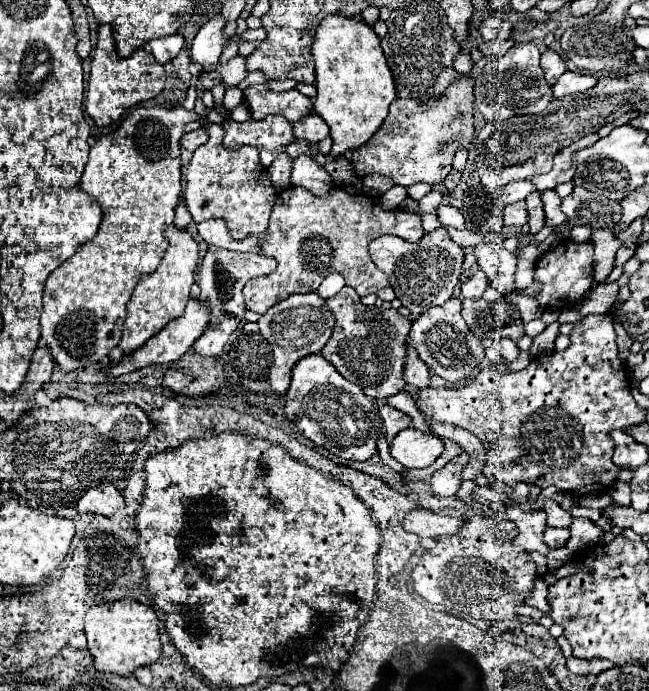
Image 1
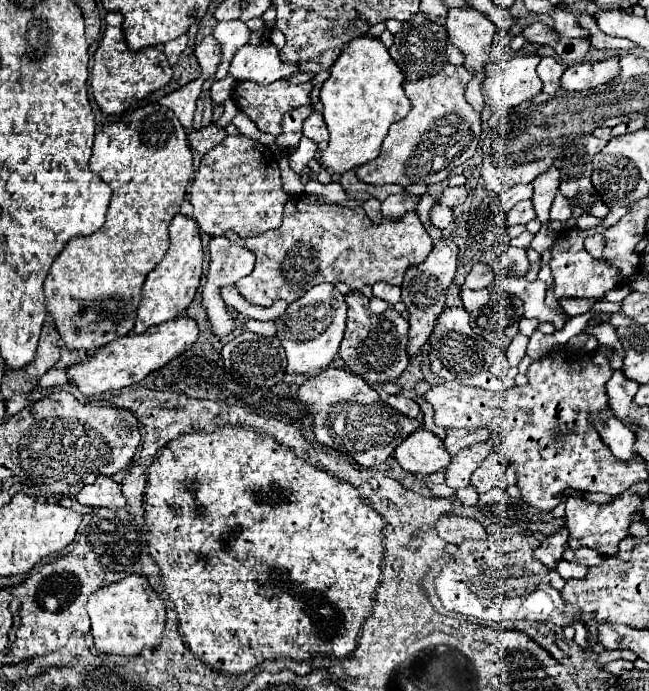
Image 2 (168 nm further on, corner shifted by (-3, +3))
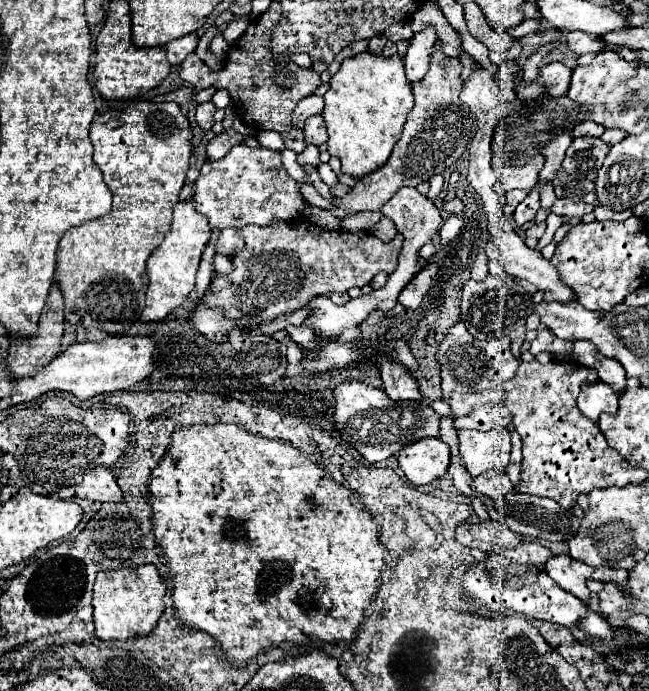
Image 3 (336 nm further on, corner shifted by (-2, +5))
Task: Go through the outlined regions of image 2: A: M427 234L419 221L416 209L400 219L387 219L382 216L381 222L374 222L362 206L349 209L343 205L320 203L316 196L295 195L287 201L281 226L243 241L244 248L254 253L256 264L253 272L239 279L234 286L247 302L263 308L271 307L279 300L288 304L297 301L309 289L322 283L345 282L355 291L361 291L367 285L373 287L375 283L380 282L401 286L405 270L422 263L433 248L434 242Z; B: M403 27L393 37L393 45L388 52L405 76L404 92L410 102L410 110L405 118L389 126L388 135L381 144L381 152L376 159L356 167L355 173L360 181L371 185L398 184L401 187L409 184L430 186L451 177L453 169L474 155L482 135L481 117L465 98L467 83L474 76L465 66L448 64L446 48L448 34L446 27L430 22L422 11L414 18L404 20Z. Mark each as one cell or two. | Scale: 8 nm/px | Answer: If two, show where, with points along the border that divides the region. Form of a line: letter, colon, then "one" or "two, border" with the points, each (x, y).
A: one
B: two, border (448, 64), (435, 74), (405, 82)

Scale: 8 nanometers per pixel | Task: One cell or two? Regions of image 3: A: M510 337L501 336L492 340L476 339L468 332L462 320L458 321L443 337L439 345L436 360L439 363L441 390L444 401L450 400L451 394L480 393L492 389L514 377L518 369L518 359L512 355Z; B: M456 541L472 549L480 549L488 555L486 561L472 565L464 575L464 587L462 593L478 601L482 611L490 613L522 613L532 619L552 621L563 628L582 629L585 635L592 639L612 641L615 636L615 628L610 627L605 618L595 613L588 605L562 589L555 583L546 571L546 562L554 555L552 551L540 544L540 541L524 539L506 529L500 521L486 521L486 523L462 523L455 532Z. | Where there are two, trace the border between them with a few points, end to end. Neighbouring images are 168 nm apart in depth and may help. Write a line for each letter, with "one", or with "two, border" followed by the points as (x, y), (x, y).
A: one
B: two, border (524, 539), (511, 548), (498, 553), (490, 553)

